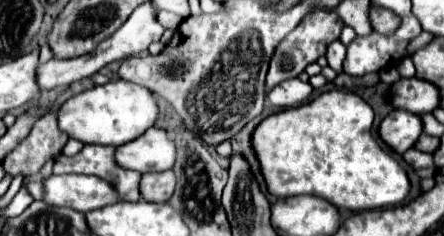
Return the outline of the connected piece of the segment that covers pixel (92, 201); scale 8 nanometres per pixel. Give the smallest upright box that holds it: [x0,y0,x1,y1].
[44,174,120,212]

